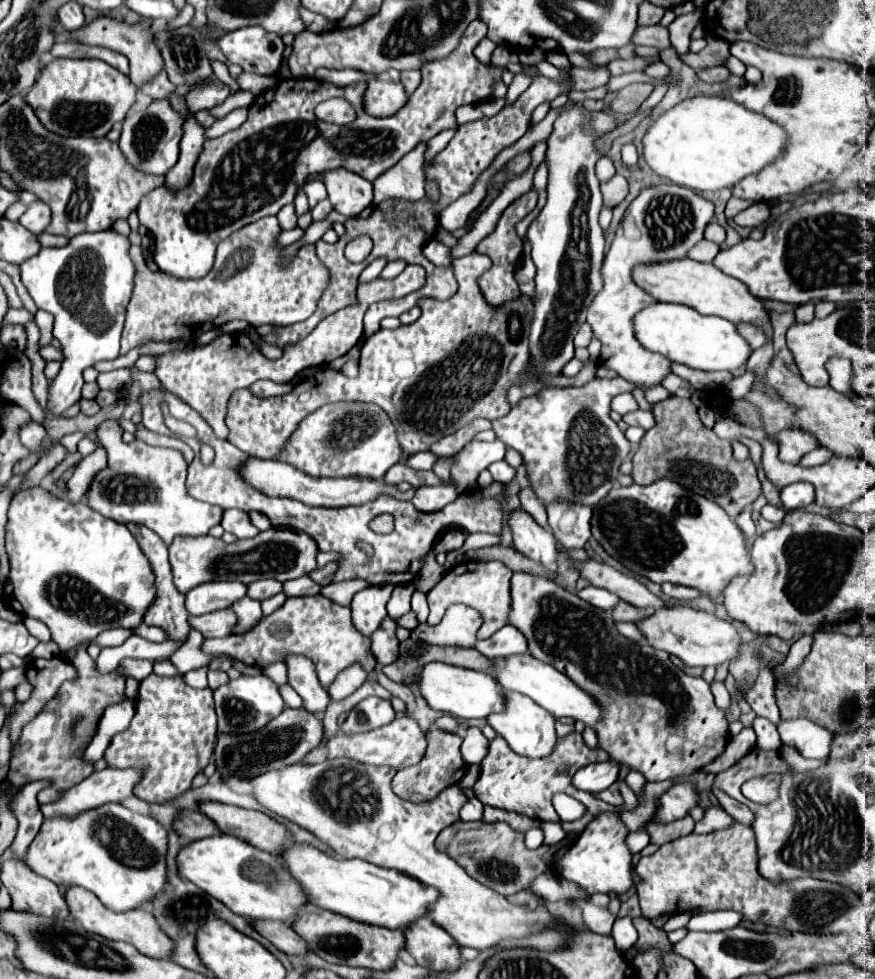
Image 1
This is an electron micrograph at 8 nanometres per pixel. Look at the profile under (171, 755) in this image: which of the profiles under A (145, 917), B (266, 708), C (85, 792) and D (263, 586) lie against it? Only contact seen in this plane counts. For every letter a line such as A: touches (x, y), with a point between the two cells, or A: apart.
A: apart
B: touches (215, 711)
C: touches (129, 767)
D: apart

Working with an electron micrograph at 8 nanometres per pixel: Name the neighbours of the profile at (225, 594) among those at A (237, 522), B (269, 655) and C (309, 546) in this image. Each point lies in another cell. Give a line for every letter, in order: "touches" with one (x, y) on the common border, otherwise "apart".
A: apart
B: apart
C: touches (217, 580)

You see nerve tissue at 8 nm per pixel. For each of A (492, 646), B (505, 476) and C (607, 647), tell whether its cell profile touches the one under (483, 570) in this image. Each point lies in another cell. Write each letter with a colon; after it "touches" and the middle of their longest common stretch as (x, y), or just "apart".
A: touches (494, 633)
B: apart
C: touches (510, 598)

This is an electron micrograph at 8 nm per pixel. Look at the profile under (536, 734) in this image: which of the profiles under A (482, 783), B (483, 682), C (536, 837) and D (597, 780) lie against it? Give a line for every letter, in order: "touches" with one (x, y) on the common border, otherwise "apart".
A: touches (523, 754)
B: touches (502, 709)
C: apart
D: apart

